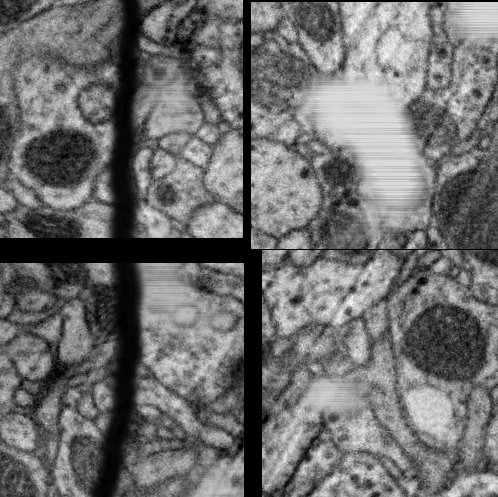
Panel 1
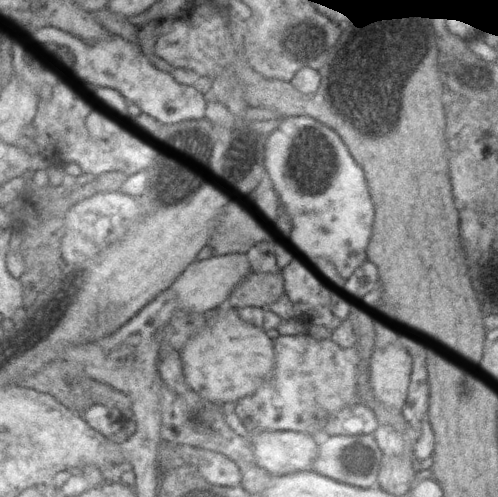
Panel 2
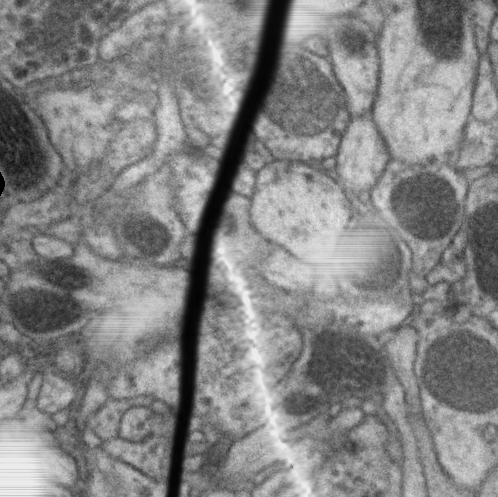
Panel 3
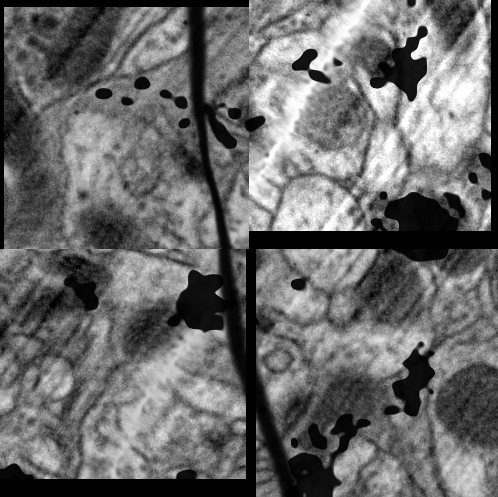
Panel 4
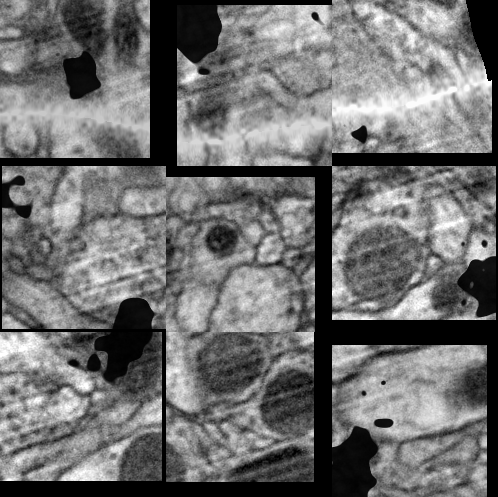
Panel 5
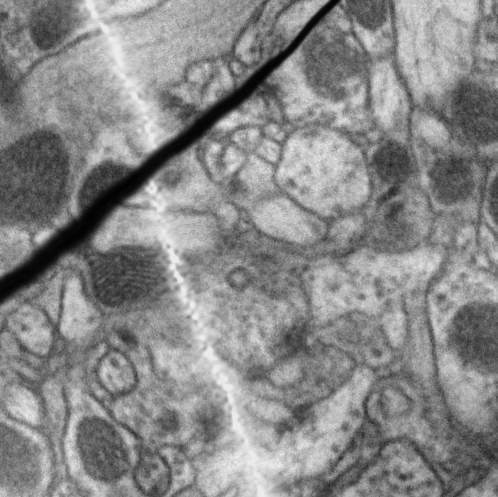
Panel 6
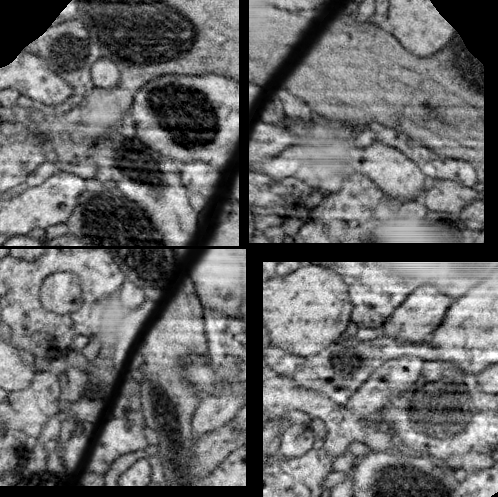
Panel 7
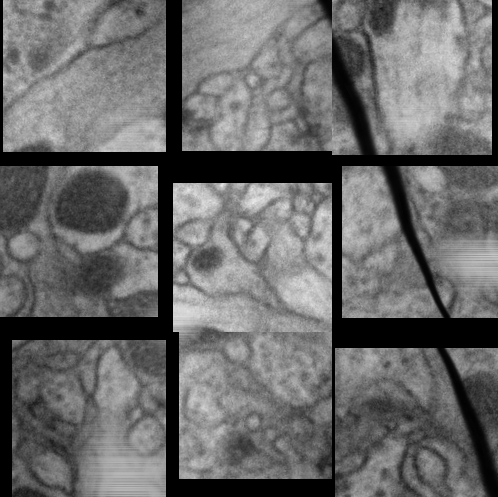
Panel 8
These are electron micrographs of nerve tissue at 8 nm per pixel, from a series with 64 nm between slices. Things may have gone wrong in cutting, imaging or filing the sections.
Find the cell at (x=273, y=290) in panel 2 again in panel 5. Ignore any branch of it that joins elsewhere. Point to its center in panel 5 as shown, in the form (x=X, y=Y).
(x=219, y=247)

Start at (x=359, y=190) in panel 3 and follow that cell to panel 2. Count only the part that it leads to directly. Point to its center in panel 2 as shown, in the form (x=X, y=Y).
(x=283, y=453)

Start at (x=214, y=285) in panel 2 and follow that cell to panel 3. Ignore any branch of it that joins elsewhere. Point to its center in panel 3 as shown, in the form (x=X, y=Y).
(x=283, y=271)

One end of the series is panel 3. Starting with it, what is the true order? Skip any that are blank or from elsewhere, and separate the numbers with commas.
3, 5, 4, 1, 6, 8, 7, 2

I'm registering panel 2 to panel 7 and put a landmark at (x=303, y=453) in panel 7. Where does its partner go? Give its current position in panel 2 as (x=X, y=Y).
(x=96, y=430)

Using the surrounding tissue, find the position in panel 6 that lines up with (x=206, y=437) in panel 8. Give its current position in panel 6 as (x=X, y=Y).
(x=179, y=410)

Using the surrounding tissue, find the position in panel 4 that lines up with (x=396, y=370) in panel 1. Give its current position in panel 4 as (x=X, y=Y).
(x=430, y=430)

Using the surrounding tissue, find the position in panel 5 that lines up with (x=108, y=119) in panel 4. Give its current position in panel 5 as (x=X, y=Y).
(x=326, y=29)

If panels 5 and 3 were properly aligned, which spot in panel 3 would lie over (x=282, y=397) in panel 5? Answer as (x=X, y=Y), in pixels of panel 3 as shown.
(x=415, y=214)

